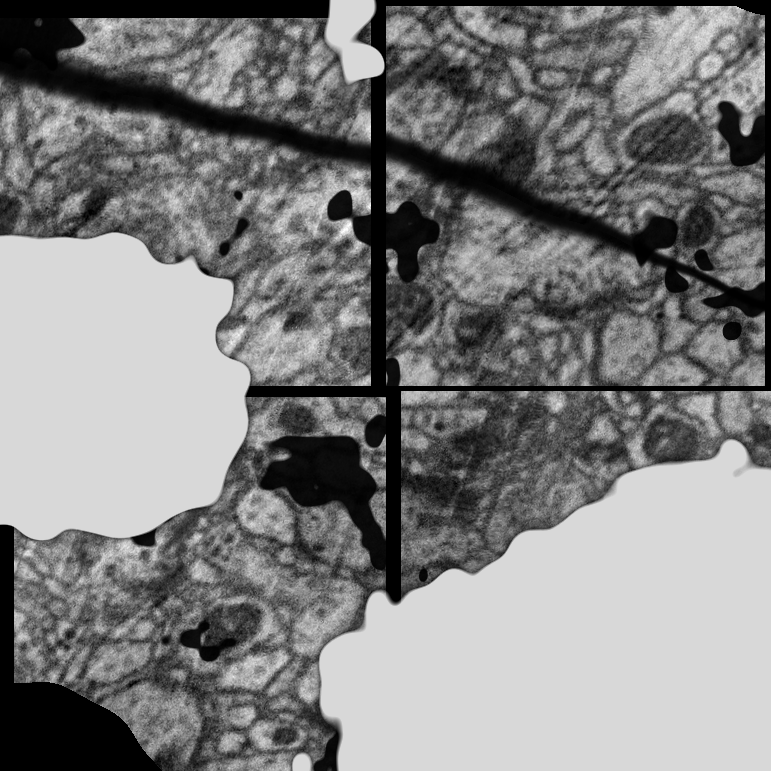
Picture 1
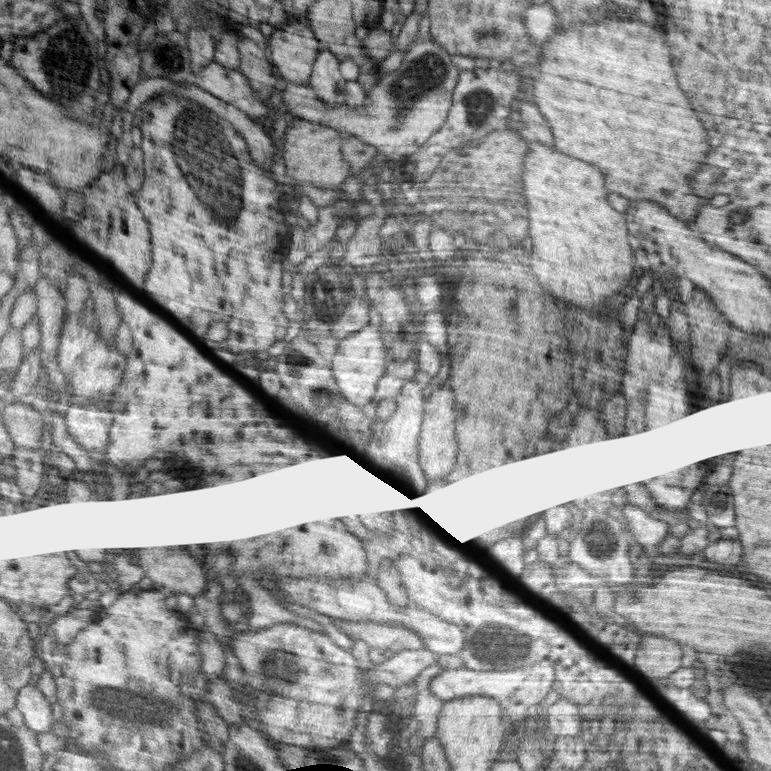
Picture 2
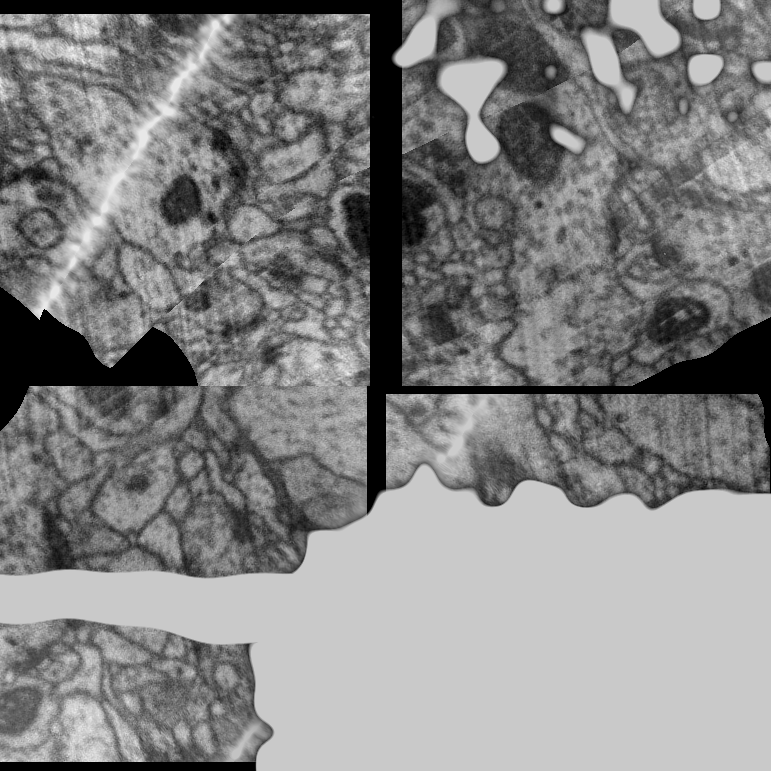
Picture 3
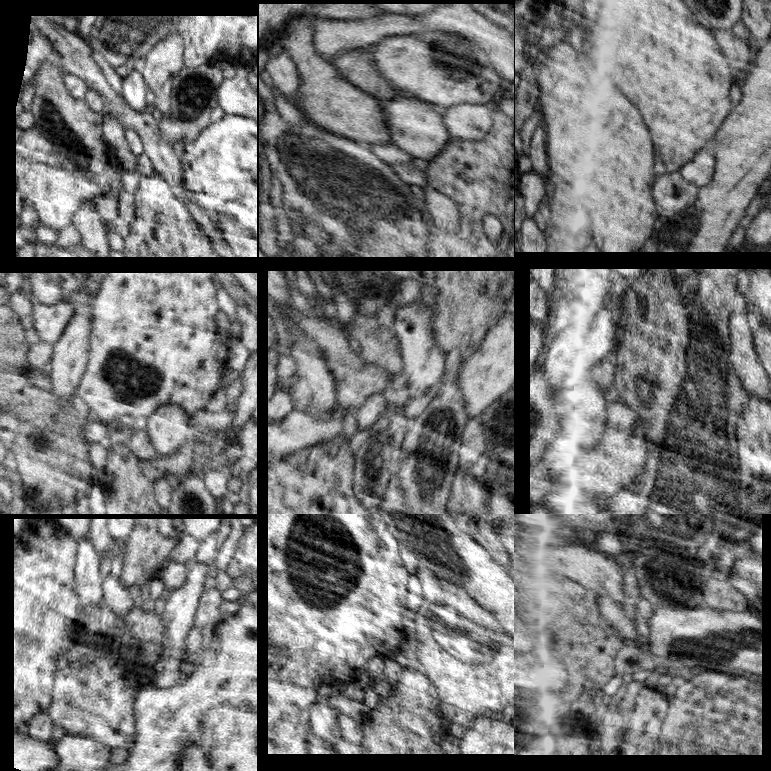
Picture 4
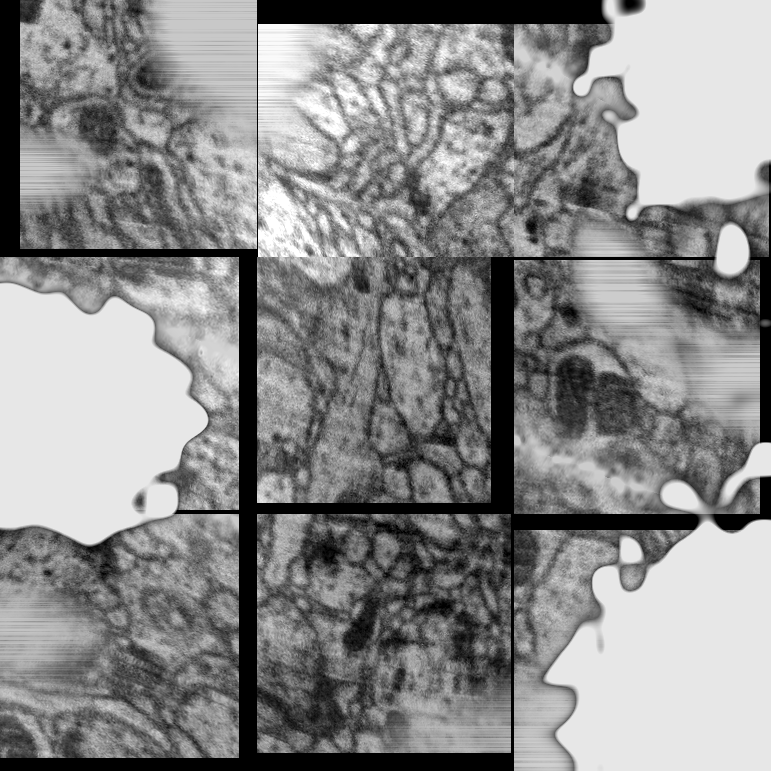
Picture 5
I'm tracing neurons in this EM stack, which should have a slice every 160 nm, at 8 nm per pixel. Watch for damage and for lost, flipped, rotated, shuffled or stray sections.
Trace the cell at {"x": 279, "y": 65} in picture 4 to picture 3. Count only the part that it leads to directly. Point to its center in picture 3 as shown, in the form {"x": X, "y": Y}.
{"x": 113, "y": 647}

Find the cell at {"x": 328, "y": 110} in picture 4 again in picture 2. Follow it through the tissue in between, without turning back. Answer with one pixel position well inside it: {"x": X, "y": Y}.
{"x": 313, "y": 153}

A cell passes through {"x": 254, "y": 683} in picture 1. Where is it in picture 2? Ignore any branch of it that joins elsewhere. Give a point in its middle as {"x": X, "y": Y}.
{"x": 650, "y": 533}

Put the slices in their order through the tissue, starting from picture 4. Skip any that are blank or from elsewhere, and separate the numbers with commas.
4, 3, 5, 1, 2

